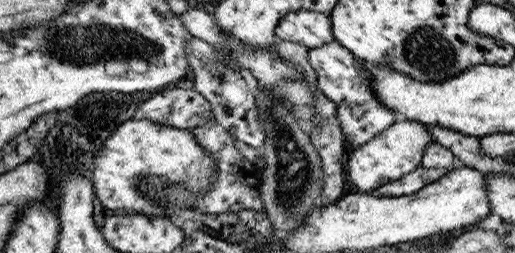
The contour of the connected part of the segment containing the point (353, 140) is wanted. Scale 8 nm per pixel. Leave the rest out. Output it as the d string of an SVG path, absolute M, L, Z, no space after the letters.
M326 43L325 45L314 47L309 50L308 61L312 69L316 71L317 87L322 94L330 97L336 103L337 119L340 123L342 132L345 134L345 142L348 150L366 144L370 139L386 130L389 126L396 123L396 116L393 110L382 104L382 101L375 95L371 87L370 75L366 73L366 66L345 46L340 43Z

